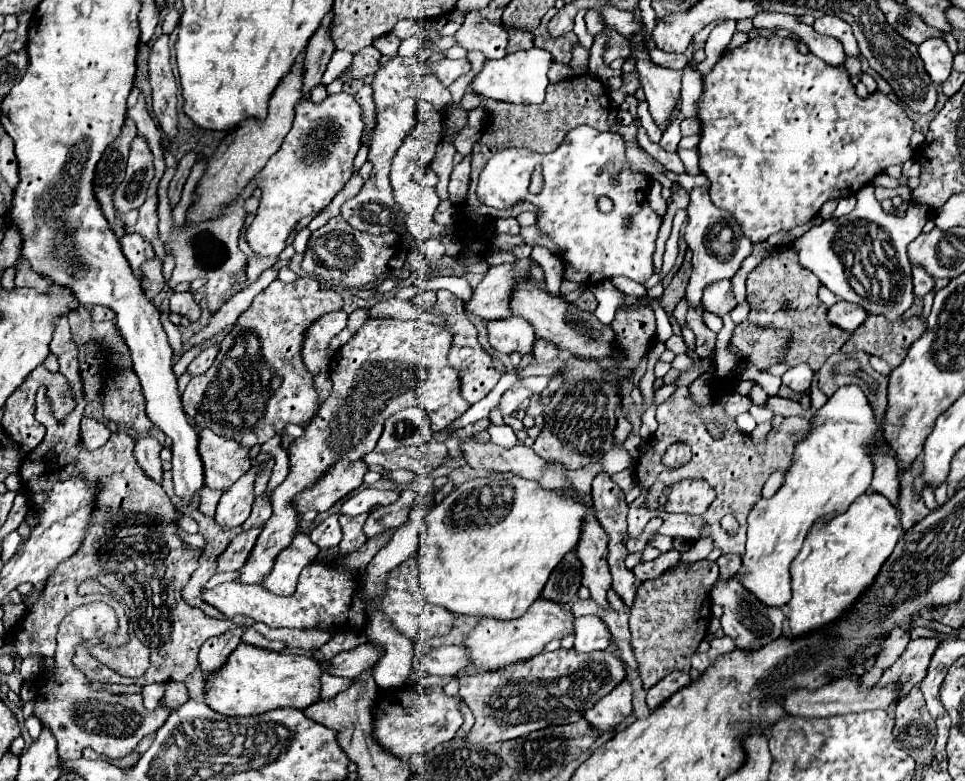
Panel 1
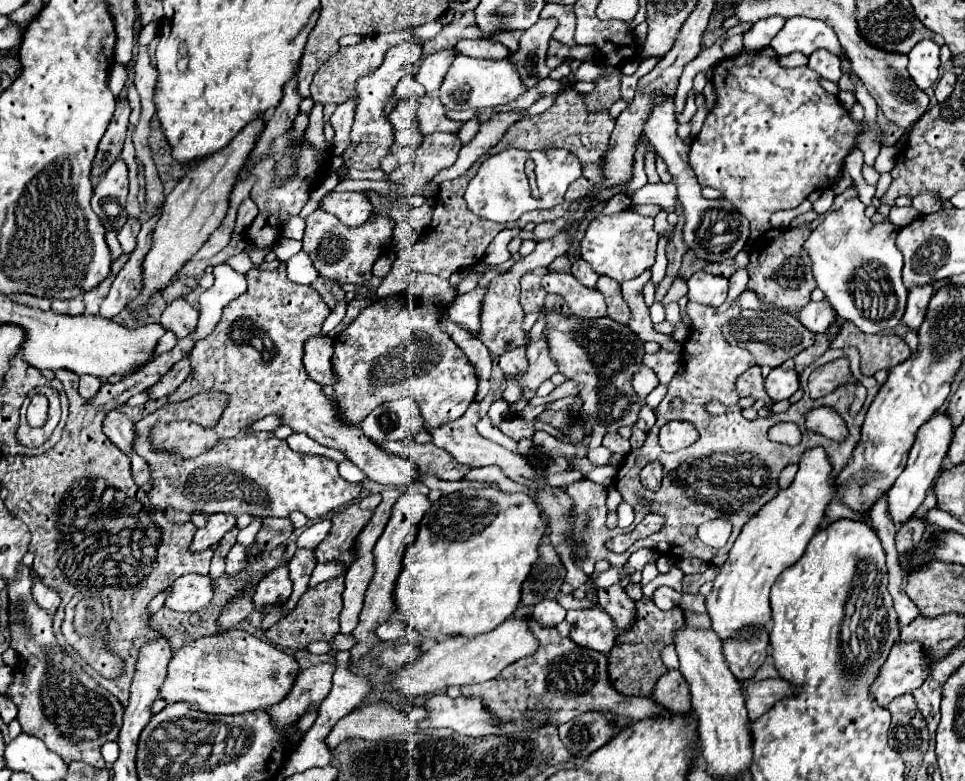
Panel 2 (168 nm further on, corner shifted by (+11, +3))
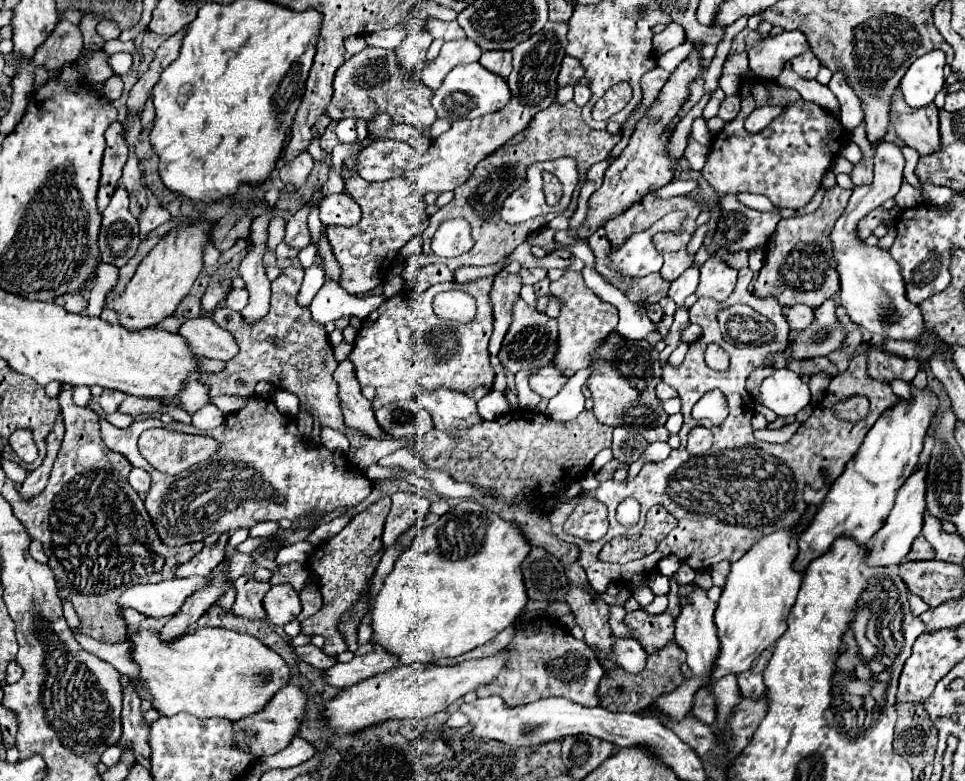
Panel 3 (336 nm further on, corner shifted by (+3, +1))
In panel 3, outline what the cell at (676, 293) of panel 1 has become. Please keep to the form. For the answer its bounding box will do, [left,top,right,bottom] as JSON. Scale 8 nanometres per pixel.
[716,247,748,269]

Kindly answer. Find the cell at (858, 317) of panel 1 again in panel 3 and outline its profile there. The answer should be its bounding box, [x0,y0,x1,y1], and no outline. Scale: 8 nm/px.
[784,305,812,331]

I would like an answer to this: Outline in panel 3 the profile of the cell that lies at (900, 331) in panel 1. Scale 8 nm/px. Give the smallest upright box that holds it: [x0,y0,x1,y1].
[866,347,920,383]

